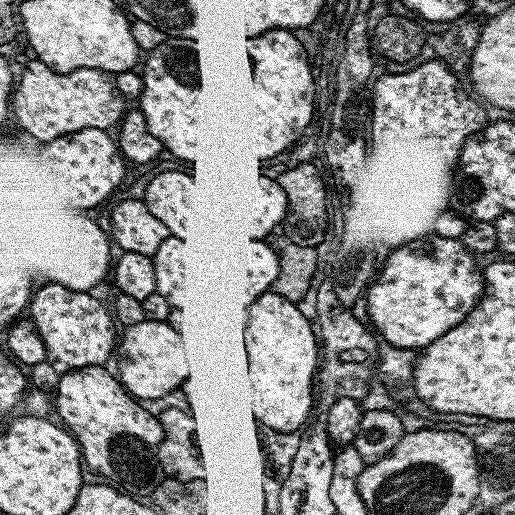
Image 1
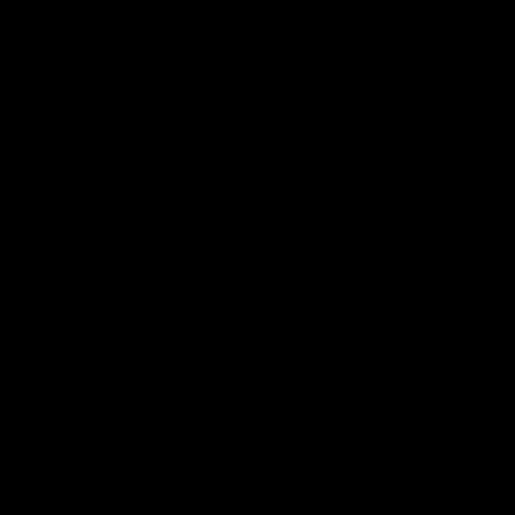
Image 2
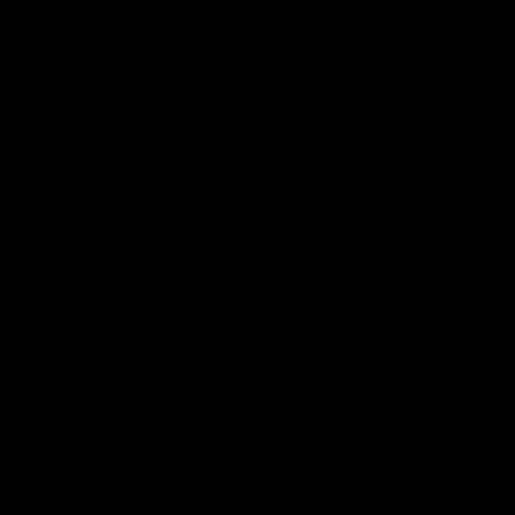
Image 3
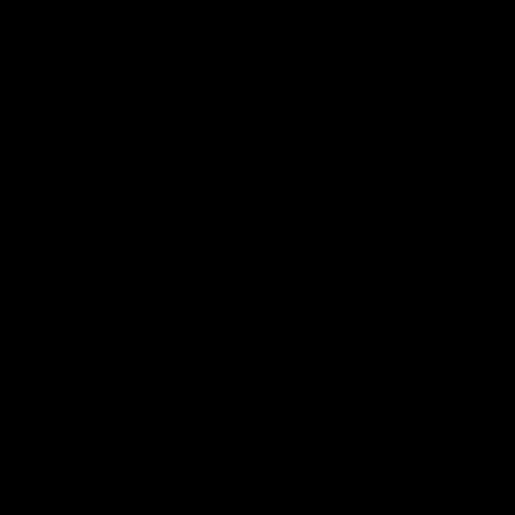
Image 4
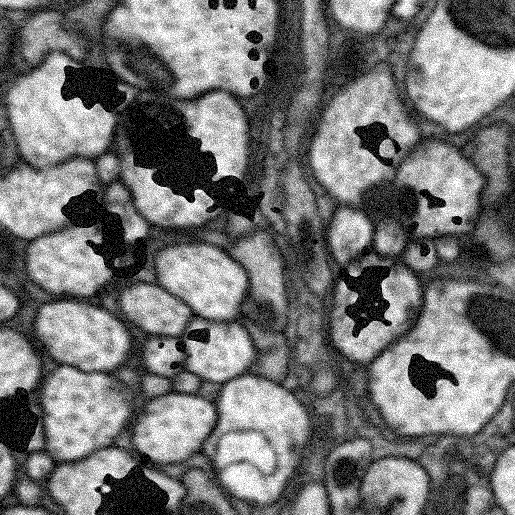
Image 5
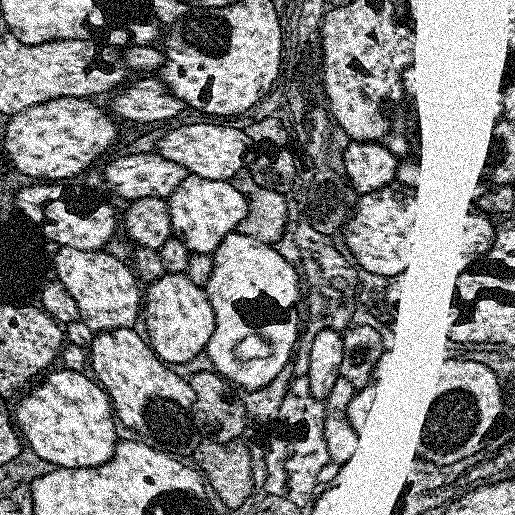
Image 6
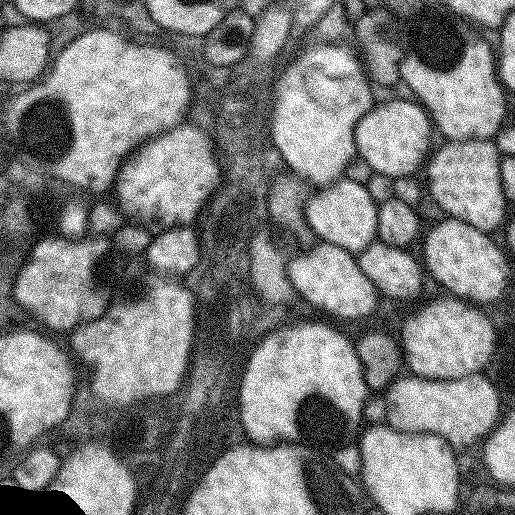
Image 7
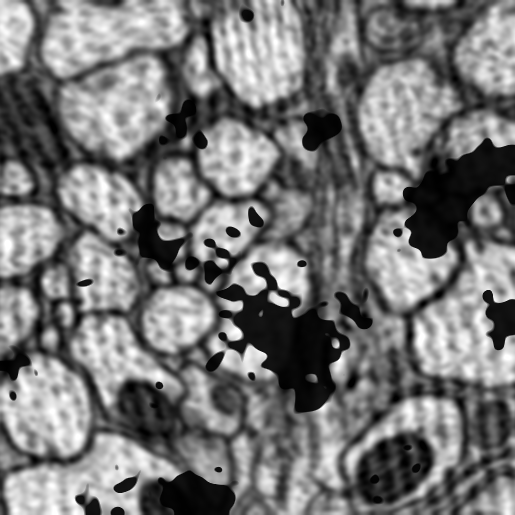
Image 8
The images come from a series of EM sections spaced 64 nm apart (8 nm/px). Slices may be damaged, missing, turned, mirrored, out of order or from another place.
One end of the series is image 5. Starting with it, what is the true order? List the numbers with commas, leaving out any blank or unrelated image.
5, 7, 6, 1, 8

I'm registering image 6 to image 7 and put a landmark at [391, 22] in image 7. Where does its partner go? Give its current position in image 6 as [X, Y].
[216, 434]

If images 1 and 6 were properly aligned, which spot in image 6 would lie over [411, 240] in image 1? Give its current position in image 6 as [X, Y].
[378, 192]

